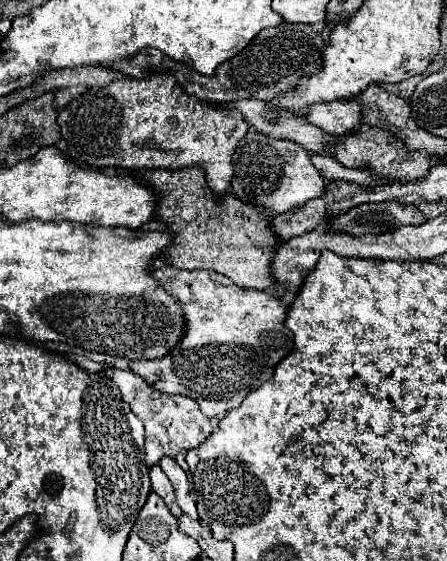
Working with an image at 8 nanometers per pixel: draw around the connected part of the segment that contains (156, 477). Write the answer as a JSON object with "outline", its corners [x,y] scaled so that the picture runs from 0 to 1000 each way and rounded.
{"outline":[[[356,829],[338,832],[338,861],[342,861],[342,879],[351,879],[369,893],[369,900],[378,904],[378,911],[391,922],[405,922],[409,911],[396,904],[396,893],[391,893],[391,882],[387,882],[387,868],[383,868],[374,847],[360,840]]]}

